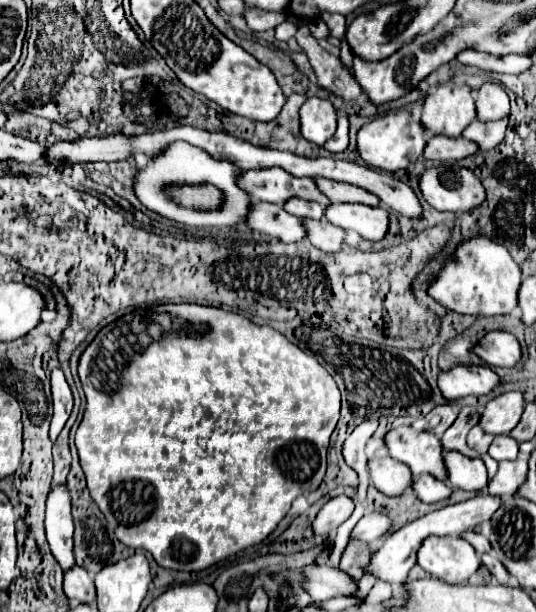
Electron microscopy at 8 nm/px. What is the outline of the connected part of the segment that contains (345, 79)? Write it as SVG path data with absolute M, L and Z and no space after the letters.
M300 26L296 32L296 40L300 44L300 48L308 54L312 68L316 72L318 84L326 90L330 90L332 94L344 98L344 100L356 100L362 94L360 84L356 82L354 74L350 72L348 66L342 64L340 56L334 56L330 52L326 52L318 40L314 40L310 36L308 26Z

